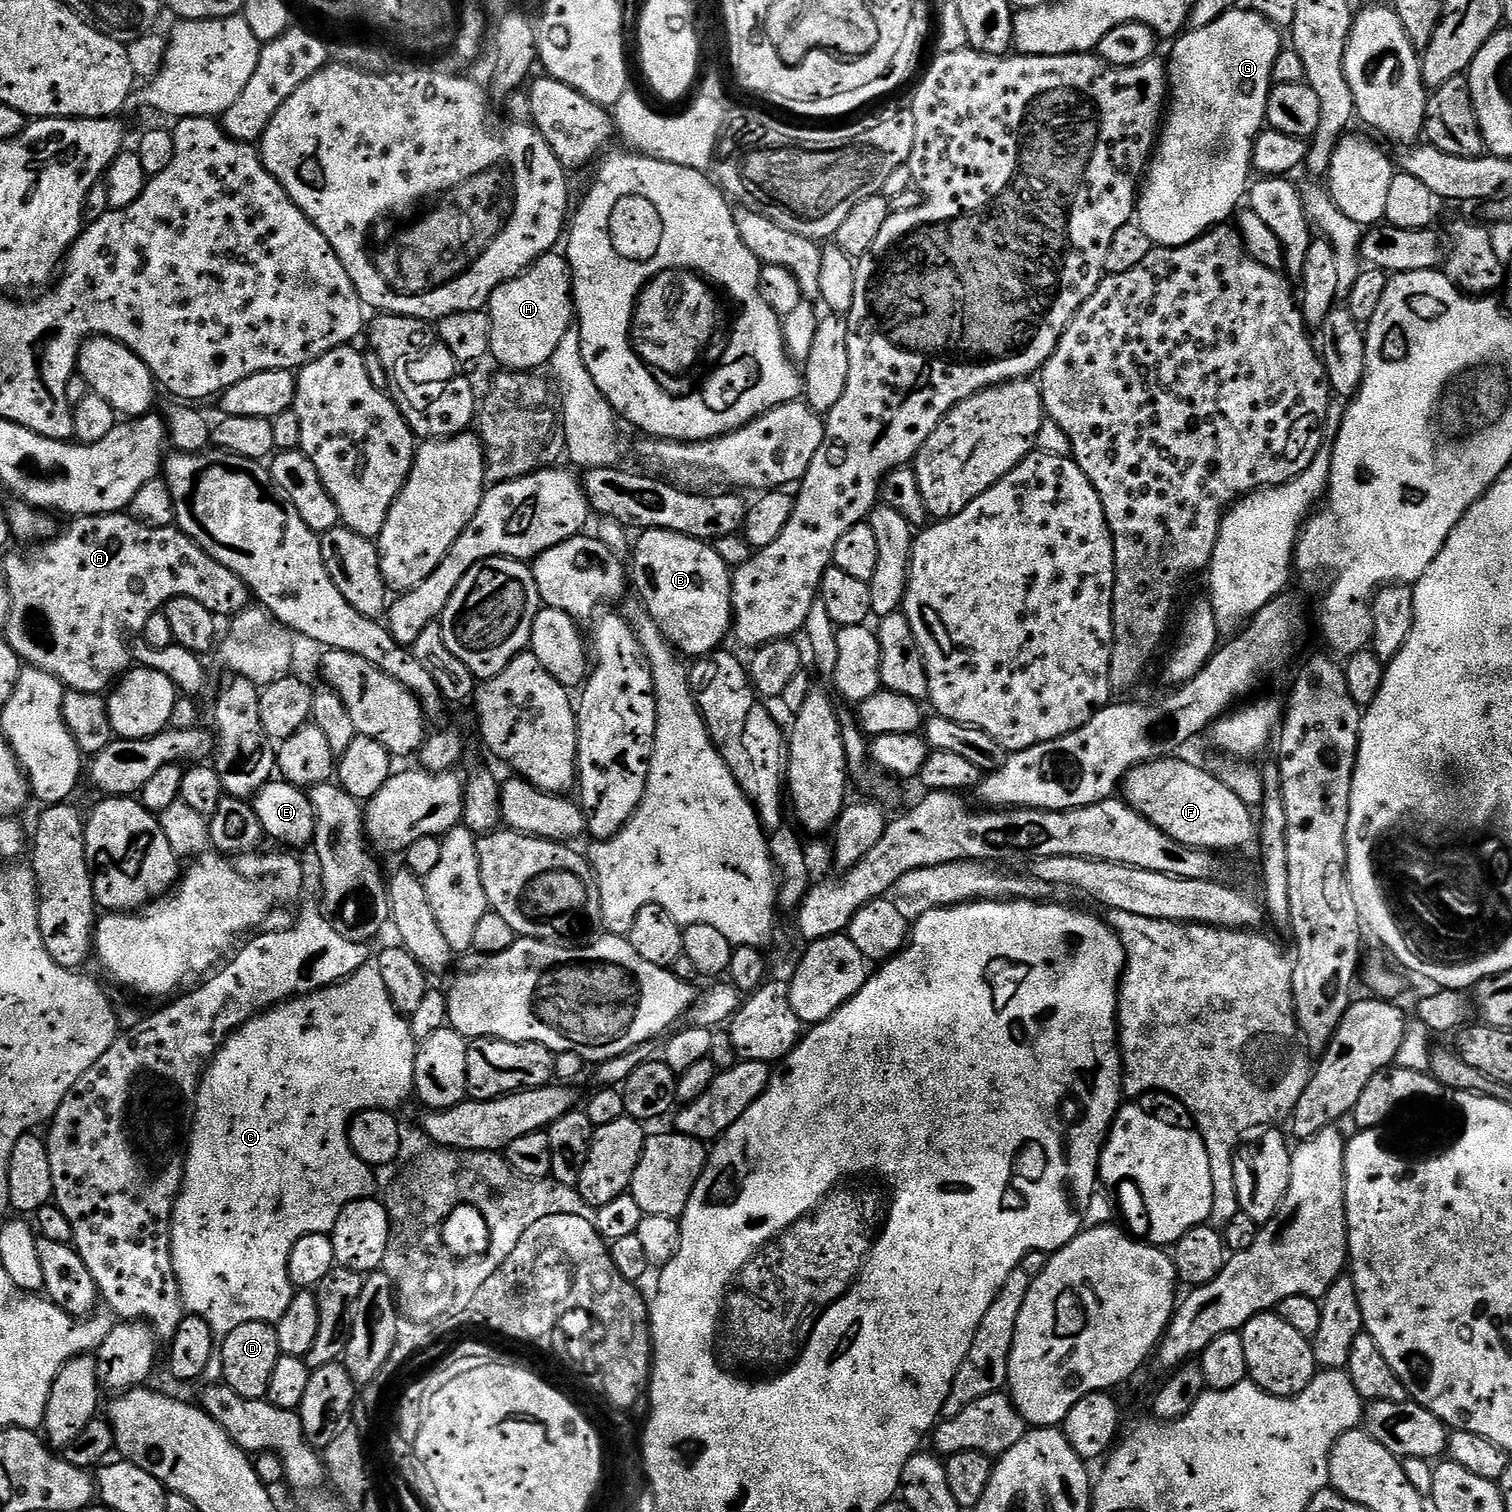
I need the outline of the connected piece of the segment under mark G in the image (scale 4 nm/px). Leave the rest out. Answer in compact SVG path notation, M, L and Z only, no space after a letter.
M1240 11L1227 12L1210 26L1181 35L1173 43L1177 44L1172 57L1167 57L1170 103L1138 196L1139 226L1146 230L1153 245L1161 248L1181 248L1223 225L1227 221L1224 219L1241 207L1250 187L1248 175L1254 172L1252 147L1266 124L1268 96L1274 87L1272 75L1282 51L1282 32L1266 22L1262 14Z

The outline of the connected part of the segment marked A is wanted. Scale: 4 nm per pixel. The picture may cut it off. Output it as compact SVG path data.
M111 512L105 516L78 516L69 524L72 525L61 536L53 535L47 542L41 543L37 547L40 549L30 553L28 560L24 556L8 556L2 564L2 570L8 579L10 602L12 603L6 629L8 644L16 651L16 655L25 665L49 672L51 676L60 680L65 689L73 692L107 693L110 685L119 681L129 671L130 665L133 663L129 634L143 633L146 622L150 622L152 615L161 611L164 605L174 598L194 598L194 602L202 602L202 606L206 606L206 610L210 610L218 618L224 618L224 616L233 618L249 607L250 593L246 582L242 582L242 578L238 578L238 574L234 574L234 570L226 570L226 566L222 566L222 562L218 562L213 556L203 552L185 532L181 532L175 526L152 528L149 524L142 524L132 515L124 512Z

